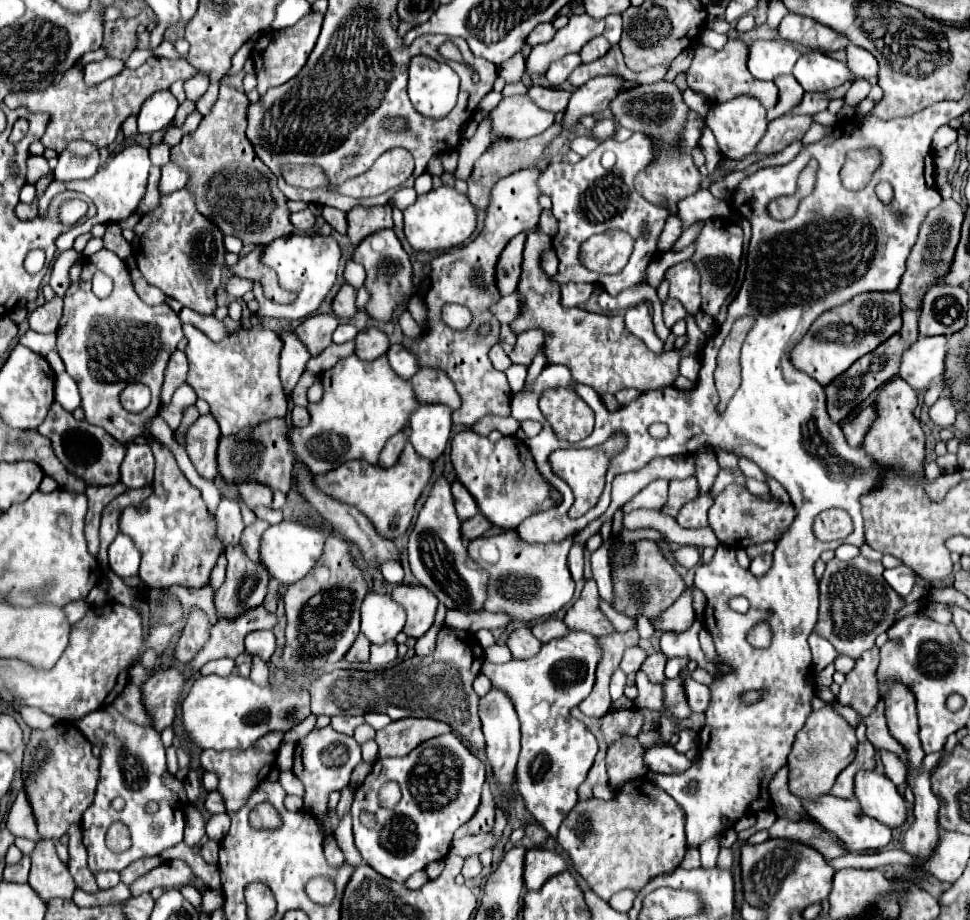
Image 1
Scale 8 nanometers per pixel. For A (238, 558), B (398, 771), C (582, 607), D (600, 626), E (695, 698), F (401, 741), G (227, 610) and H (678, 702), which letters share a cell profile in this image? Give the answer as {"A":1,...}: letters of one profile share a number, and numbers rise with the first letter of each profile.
{"A":1,"B":2,"C":3,"D":3,"E":4,"F":5,"G":1,"H":6}

